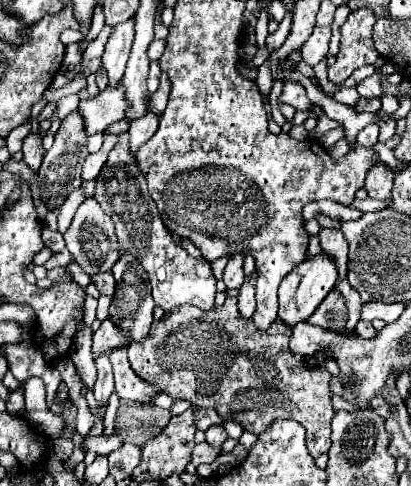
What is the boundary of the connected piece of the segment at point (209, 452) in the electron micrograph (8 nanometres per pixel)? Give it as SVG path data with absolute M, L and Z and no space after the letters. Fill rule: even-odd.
M195 443L195 449L191 453L191 463L197 467L201 463L213 463L221 451L215 447L209 447L207 443Z

